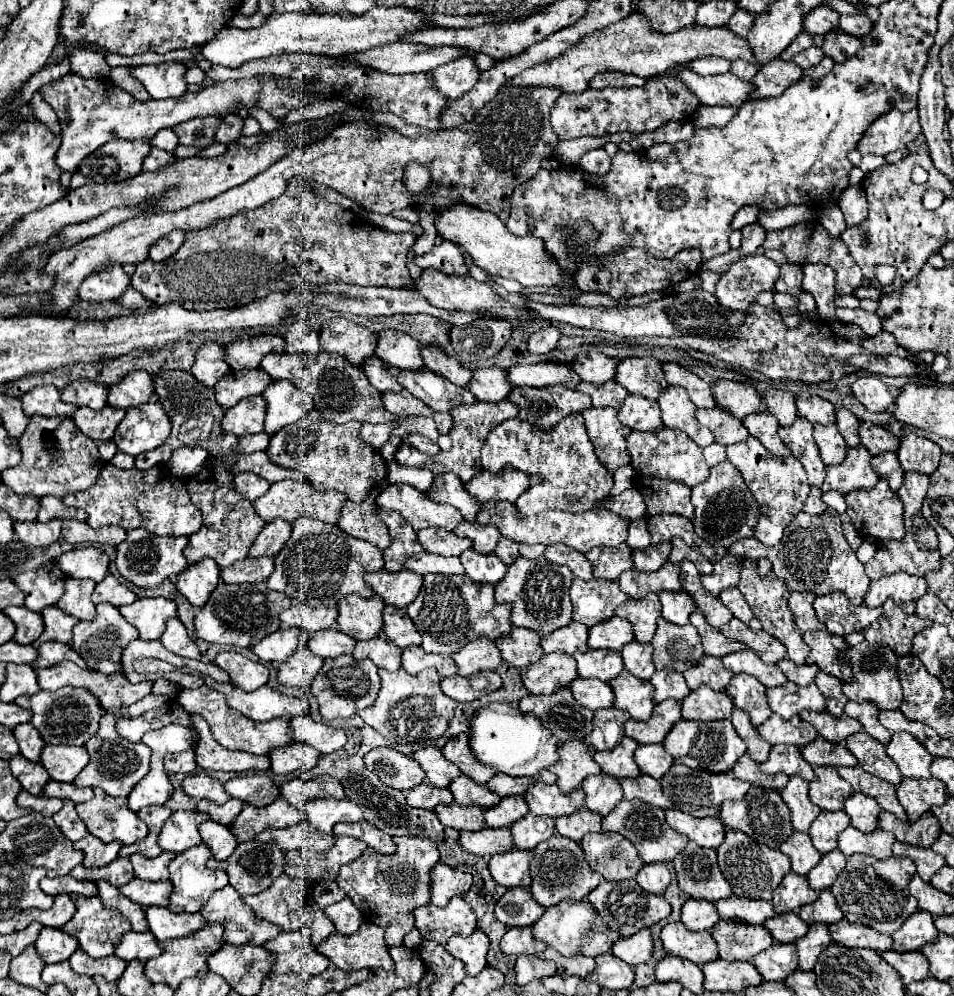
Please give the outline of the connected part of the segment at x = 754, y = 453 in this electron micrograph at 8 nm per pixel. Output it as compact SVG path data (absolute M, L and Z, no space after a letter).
M749 436L747 440L739 444L727 446L727 460L741 472L745 484L753 492L757 504L761 506L755 538L767 546L779 544L783 538L785 526L799 514L805 498L809 496L809 482L807 482L805 468L801 468L801 462L795 456L781 456L781 458L773 456L753 436Z

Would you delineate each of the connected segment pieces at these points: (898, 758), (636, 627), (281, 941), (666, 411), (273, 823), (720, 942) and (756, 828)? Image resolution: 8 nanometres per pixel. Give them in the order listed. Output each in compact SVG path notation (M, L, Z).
M895 732L891 742L887 744L887 756L899 766L901 770L901 776L903 778L931 778L931 772L929 772L929 766L933 762L933 756L923 748L923 744L919 744L911 734L907 732Z
M647 594L641 600L629 598L625 604L621 604L617 608L615 614L619 618L625 618L631 622L637 642L647 644L647 642L651 642L657 618L661 616L661 604L659 604L657 594Z
M301 928L297 932L281 932L273 940L265 942L265 948L275 958L271 970L277 974L321 974L331 966L331 962L311 946L309 928Z
M669 386L657 402L661 408L663 424L667 428L683 430L701 448L709 446L713 442L713 434L709 432L709 428L705 428L697 422L697 418L695 418L697 406L689 400L689 396L683 388Z
M277 798L273 804L255 808L255 806L243 806L241 814L229 824L229 830L233 832L237 842L251 840L255 834L269 830L269 828L287 828L297 824L299 820L305 818L305 810L289 804L287 800Z
M721 918L711 928L711 936L717 942L719 958L723 960L751 962L753 956L773 944L773 936L763 926L751 926L729 918Z
M751 788L743 800L725 800L719 810L719 820L725 828L741 830L747 836L761 836L761 842L769 848L779 848L795 830L791 826L789 808L783 802L781 794L777 790L765 790L765 788Z

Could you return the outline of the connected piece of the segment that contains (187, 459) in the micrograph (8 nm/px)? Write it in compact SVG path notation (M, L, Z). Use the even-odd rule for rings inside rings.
M177 448L169 460L169 468L173 476L189 478L201 472L201 464L205 462L209 454L201 448Z

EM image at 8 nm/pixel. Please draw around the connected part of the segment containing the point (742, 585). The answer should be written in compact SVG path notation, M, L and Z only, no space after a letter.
M743 560L743 570L741 570L741 582L739 582L739 590L745 596L745 600L751 604L753 614L761 620L763 630L767 634L771 634L773 638L777 638L785 648L787 648L787 658L793 660L797 666L805 664L809 646L803 642L801 632L795 628L793 616L787 608L787 600L789 600L789 590L785 586L783 580L779 580L775 574L769 574L767 578L759 578L757 570L755 570L755 562L751 560Z

